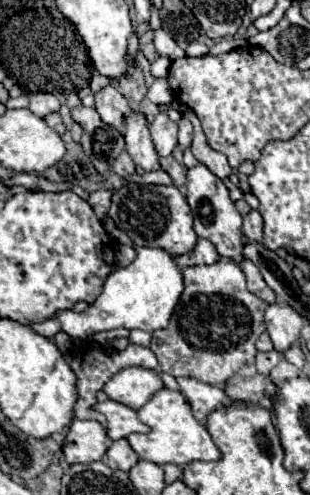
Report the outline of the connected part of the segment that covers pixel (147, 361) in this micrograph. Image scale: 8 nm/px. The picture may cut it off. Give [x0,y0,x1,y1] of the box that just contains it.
[64,345,158,425]

